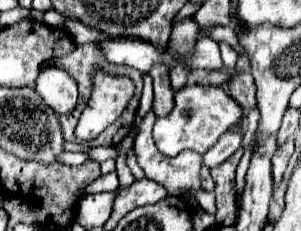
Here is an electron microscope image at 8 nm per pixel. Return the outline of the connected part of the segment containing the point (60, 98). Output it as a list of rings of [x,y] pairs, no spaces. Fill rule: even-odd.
[[[47,66],[35,80],[39,96],[55,110],[55,114],[67,114],[77,104],[77,82],[57,66]]]

